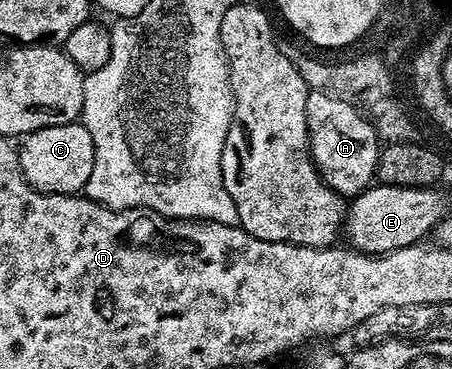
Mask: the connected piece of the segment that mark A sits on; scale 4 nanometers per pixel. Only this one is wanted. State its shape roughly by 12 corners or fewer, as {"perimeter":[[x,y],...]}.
{"perimeter":[[306,94],[310,155],[330,189],[371,188],[380,138],[361,109]]}

